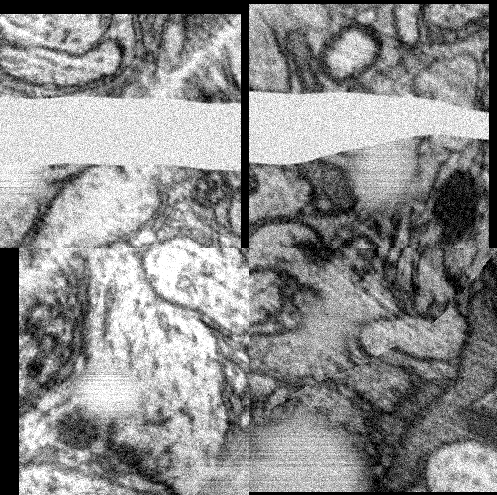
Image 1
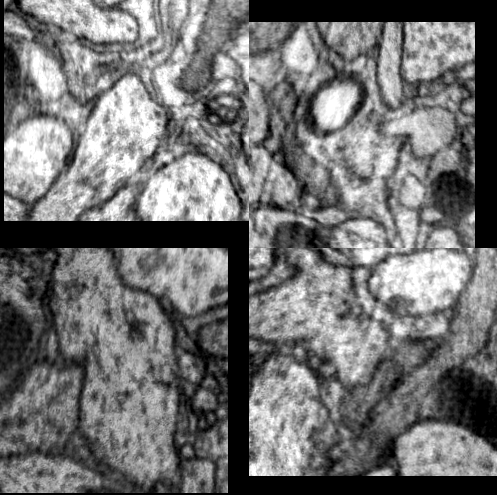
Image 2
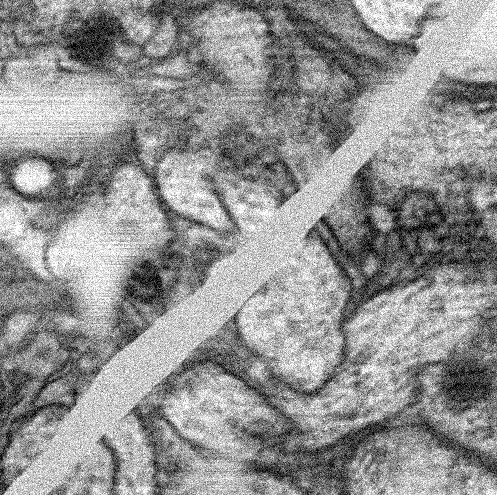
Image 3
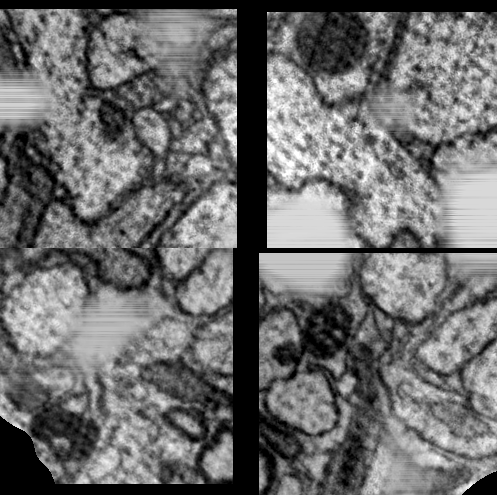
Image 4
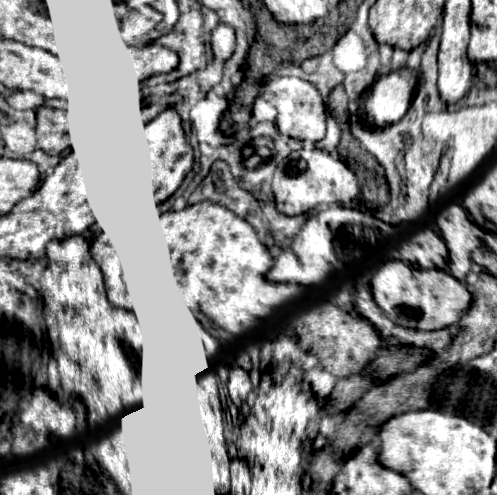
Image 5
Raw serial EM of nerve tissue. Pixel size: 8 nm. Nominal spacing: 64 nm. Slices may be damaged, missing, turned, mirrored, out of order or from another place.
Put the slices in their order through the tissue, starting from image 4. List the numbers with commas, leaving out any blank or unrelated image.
4, 3, 1, 2, 5

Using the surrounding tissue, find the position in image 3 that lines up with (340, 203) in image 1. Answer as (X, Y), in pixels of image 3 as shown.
(127, 140)

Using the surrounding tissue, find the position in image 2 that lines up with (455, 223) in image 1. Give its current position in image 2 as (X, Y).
(462, 202)

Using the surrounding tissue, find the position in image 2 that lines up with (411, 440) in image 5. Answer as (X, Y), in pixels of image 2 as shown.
(422, 457)

